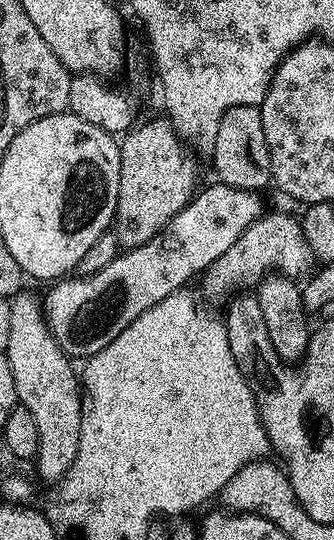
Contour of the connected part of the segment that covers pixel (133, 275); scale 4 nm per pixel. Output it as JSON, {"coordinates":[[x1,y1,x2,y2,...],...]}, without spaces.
{"coordinates":[[218,181,212,187,204,186,187,206,174,215,173,220,183,227,183,235,175,235,175,239,153,237,145,245,124,250,116,255,109,265,105,265,97,273,82,277,67,277,58,284,59,295,67,307,83,307,72,321,75,331,88,331,78,339,71,335,67,339,68,348,79,343,79,351,83,357,96,355,113,337,117,337,134,319,141,317,153,305,157,305,169,293,180,290,179,281,179,239,183,239,183,280,190,284,196,277,202,276,207,268,229,249,245,233,249,225,256,223,265,213,263,195,258,191,233,189]]}

